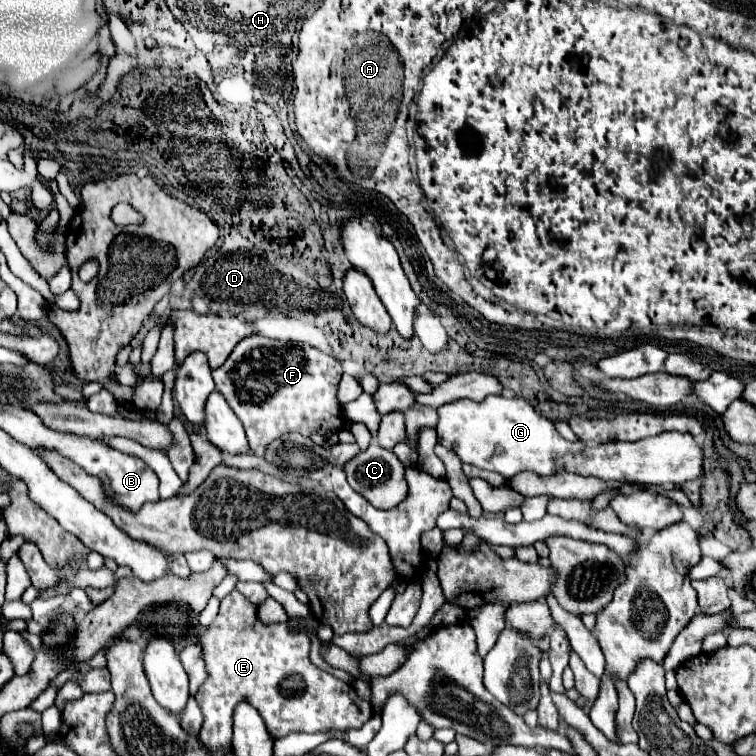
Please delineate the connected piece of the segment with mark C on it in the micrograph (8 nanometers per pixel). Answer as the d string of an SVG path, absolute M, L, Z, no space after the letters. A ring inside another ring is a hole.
M375 440L367 450L363 450L359 456L347 462L343 468L347 472L349 486L355 492L359 492L363 498L367 498L375 508L395 508L407 496L407 482L403 476L405 466L397 460L397 456L391 450L377 446Z

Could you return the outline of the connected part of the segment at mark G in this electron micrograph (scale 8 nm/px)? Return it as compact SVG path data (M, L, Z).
M487 396L481 402L473 400L457 400L449 402L445 406L437 408L439 422L437 422L437 436L439 444L447 450L453 450L463 462L473 464L483 470L499 472L505 478L515 476L523 470L533 470L541 476L553 474L557 468L565 468L567 472L575 472L581 476L595 476L601 480L629 480L637 484L683 484L687 480L703 478L703 448L695 442L695 438L689 432L665 432L659 436L651 436L637 442L613 442L613 444L599 444L589 446L583 442L567 442L547 420L545 416L539 416L529 402L523 398L505 398L505 396Z

